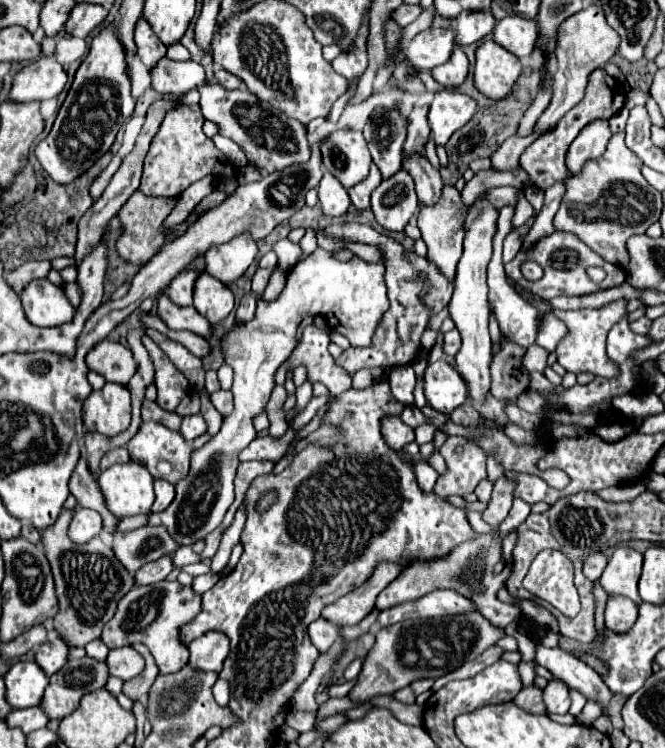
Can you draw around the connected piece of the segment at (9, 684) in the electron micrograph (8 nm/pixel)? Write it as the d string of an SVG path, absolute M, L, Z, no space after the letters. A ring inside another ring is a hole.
M16 662L8 674L6 682L6 700L16 708L32 708L38 706L44 698L44 690L48 686L48 676L36 662Z

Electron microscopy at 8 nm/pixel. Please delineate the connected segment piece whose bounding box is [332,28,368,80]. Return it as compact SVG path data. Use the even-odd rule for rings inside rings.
M362 28L360 32L358 32L358 44L356 44L356 48L352 50L352 52L348 52L348 54L340 54L334 62L332 62L332 66L334 66L334 70L340 74L340 76L344 76L346 80L358 80L364 72L366 72L366 68L368 68L368 56L366 56L366 52L364 52L364 42L362 42L362 36L366 36L366 28Z

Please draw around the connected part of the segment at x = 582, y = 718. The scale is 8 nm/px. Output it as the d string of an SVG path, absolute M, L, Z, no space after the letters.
M588 700L586 706L584 706L584 710L582 710L582 714L580 714L576 720L578 720L580 724L590 726L592 720L596 720L600 714L602 714L602 708L598 708L598 704L594 704L594 700Z

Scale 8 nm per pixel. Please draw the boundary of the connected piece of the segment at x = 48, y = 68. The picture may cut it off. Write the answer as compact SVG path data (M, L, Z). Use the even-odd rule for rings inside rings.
M38 58L26 64L16 76L10 90L12 102L30 102L30 100L48 100L56 98L66 84L64 68L52 58Z

